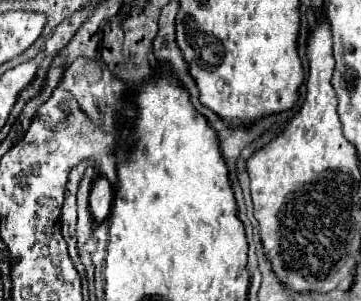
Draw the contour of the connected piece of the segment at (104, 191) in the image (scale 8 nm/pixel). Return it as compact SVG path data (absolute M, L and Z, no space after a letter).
M99 176L93 182L91 188L91 196L89 196L89 206L91 206L91 214L97 222L103 222L109 216L111 210L111 202L113 202L113 188L109 184L107 178Z

